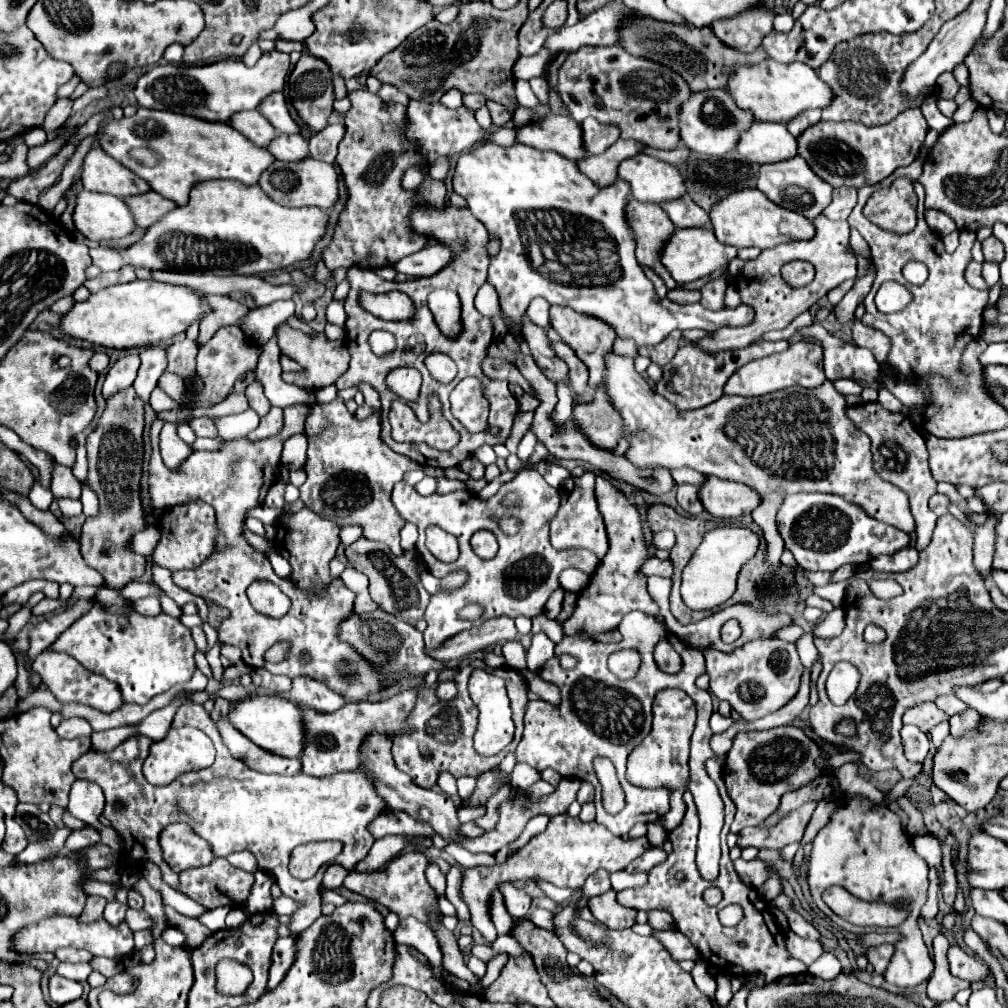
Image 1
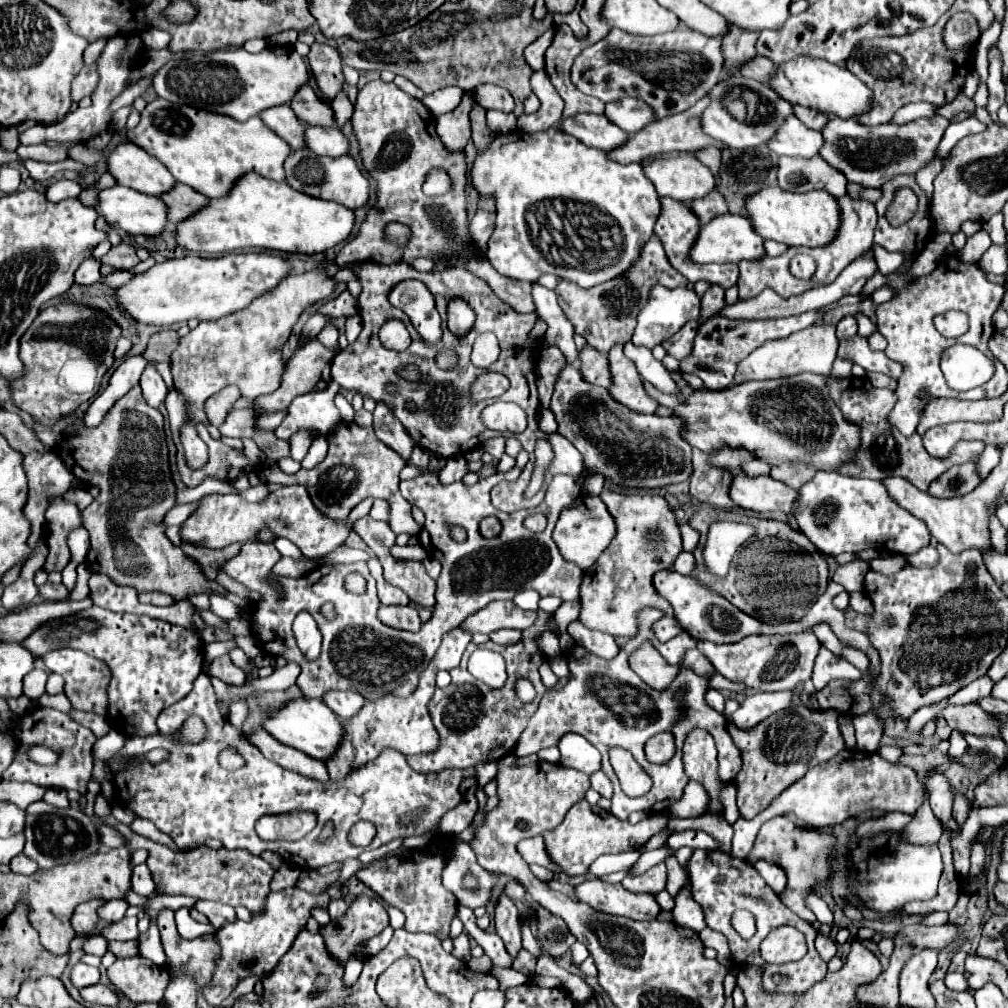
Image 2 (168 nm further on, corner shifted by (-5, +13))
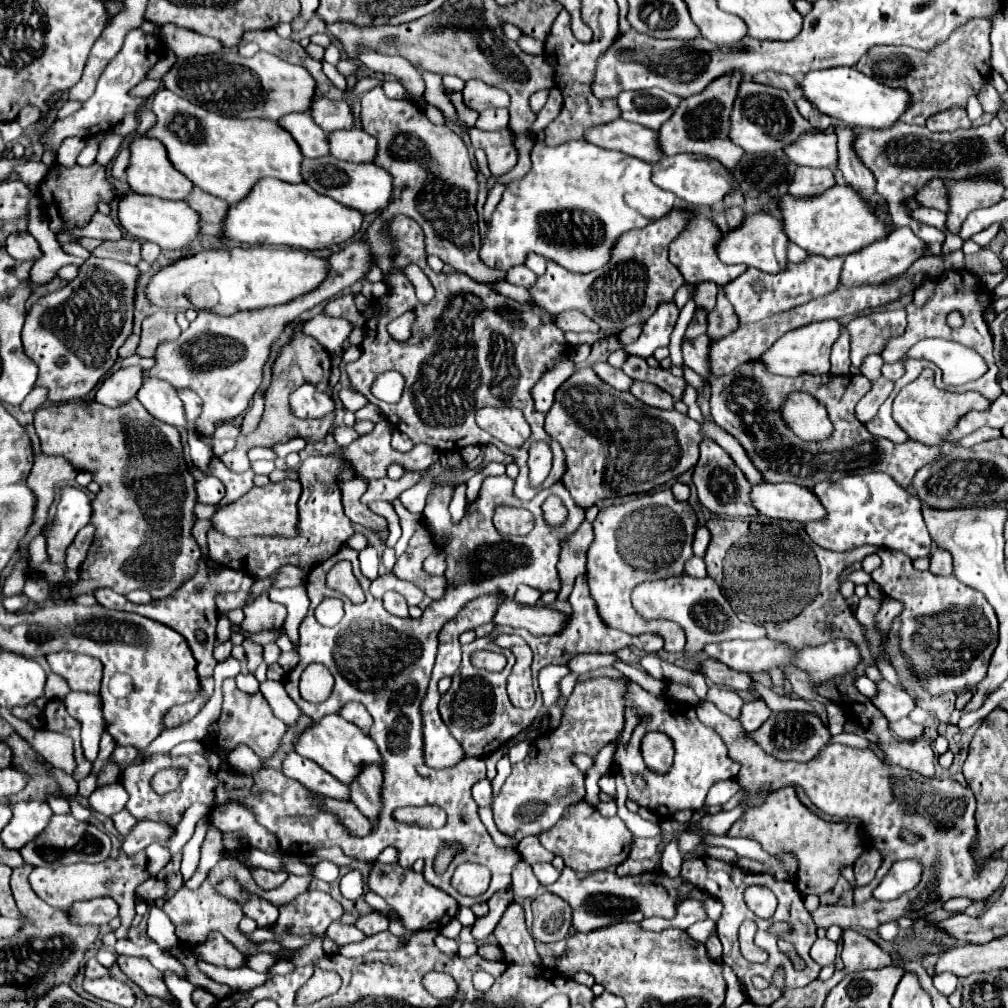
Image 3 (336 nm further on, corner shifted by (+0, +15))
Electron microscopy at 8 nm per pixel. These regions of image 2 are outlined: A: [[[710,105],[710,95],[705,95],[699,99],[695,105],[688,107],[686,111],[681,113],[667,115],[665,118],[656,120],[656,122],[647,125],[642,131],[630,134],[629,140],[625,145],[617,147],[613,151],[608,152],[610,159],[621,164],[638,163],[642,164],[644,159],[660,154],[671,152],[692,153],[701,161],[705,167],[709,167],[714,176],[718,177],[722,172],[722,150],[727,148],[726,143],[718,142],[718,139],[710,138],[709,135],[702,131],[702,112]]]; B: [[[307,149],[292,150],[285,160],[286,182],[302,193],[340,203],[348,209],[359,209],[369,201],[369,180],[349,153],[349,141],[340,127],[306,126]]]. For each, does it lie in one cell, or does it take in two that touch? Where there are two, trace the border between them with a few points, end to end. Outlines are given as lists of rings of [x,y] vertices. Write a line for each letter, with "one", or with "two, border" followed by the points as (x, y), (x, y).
A: two, border (721, 151), (714, 146), (707, 146), (693, 153)
B: two, border (307, 148), (320, 155), (336, 156), (348, 154)

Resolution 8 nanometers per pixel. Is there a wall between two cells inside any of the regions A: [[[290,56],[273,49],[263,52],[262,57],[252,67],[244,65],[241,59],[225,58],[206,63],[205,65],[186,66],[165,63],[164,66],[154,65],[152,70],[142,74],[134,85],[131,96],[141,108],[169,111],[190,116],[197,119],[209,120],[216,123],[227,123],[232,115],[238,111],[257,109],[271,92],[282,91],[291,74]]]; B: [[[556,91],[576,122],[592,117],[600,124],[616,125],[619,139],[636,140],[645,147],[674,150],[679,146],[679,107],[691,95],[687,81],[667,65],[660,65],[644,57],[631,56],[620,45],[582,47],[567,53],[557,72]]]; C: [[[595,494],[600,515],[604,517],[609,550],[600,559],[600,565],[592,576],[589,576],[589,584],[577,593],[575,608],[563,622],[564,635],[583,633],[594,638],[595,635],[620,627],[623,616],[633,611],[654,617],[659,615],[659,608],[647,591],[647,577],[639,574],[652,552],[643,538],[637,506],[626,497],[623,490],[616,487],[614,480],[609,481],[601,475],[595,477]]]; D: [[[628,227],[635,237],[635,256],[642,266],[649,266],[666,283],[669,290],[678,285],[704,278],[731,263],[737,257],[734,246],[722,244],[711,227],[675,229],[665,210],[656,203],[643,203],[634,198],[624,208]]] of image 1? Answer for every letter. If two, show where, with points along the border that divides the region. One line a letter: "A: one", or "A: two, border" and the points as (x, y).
A: one
B: one
C: one
D: two, border (675, 229), (659, 249), (659, 261), (677, 285)

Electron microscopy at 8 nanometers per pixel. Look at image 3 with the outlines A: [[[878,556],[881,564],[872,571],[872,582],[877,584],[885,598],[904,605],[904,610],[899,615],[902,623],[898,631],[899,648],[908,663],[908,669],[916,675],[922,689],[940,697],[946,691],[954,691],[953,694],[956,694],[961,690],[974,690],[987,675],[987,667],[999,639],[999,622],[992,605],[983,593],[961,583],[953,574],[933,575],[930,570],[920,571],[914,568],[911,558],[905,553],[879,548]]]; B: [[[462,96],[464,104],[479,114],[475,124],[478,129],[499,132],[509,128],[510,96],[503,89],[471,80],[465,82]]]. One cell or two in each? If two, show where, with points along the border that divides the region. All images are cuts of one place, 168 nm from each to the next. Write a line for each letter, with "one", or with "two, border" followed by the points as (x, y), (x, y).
A: one
B: two, border (508, 108), (489, 107), (478, 113)

